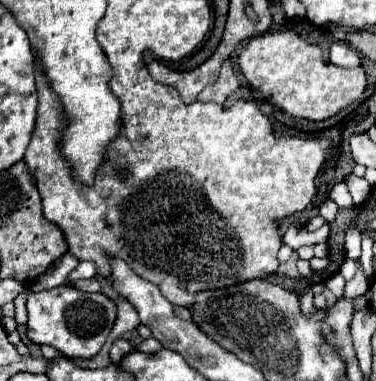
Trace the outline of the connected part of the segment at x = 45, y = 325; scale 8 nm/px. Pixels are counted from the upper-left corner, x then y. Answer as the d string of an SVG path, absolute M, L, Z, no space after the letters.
M57 286L55 290L31 292L27 296L27 338L35 344L49 344L61 356L91 360L103 348L113 324L115 304L103 294L87 294L71 286Z

